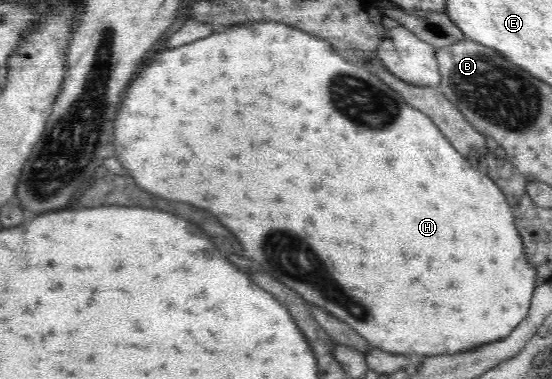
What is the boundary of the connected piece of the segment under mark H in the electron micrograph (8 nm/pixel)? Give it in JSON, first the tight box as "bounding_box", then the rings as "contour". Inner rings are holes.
{"bounding_box":[113,21,536,357],"contour":[[[282,21],[230,26],[222,33],[148,55],[138,77],[125,90],[115,117],[113,135],[114,156],[142,189],[166,199],[192,203],[218,215],[238,237],[242,247],[246,247],[248,255],[264,267],[264,271],[300,293],[306,303],[310,301],[348,323],[371,347],[393,354],[423,357],[440,353],[458,354],[462,350],[504,339],[528,315],[536,289],[536,269],[525,259],[525,246],[513,211],[499,185],[469,164],[428,115],[408,105],[400,93],[368,71],[365,63],[348,60],[331,43],[304,31],[290,29],[288,25],[282,25]],[[222,55],[228,55],[226,61],[230,65],[220,65]],[[228,181],[238,181],[236,185],[240,187],[220,187],[228,185]]]}

